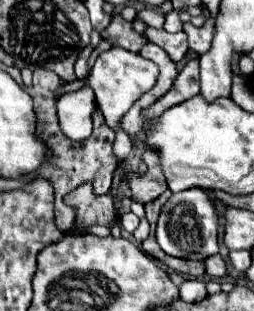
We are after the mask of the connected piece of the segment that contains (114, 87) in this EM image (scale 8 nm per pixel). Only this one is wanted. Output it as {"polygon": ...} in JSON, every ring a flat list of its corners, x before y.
{"polygon":[[109,48,107,52,101,52,87,82,89,86,93,88,95,92,95,100,97,100,97,106,105,118,105,124,115,130,115,154,119,160,127,158,129,152,131,152,131,140,129,136,121,130,121,116,145,94,149,92,155,82,157,82,157,76,159,76,159,68,151,62,151,60,145,60,141,58,139,54,133,54,133,52,125,52,125,48]]}

